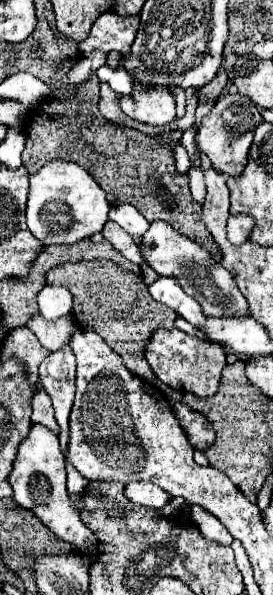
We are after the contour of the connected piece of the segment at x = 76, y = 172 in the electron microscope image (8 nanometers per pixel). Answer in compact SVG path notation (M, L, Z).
M60 159L51 160L36 174L30 174L30 194L26 208L28 230L44 244L74 244L102 232L108 222L110 204L102 188L78 164Z

